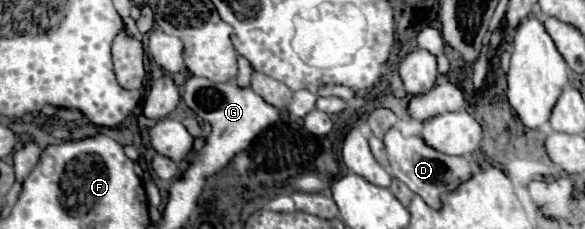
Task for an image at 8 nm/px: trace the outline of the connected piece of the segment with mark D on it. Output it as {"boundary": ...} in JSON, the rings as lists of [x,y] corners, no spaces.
{"boundary":[[[392,127],[384,135],[384,145],[388,151],[392,175],[396,179],[400,179],[402,183],[406,183],[416,195],[420,195],[434,209],[440,209],[440,195],[444,191],[456,189],[462,181],[466,181],[472,175],[470,163],[464,157],[450,157],[444,153],[438,153],[432,147],[428,147],[422,141],[422,137],[418,137],[418,135],[404,137],[396,127]]]}

